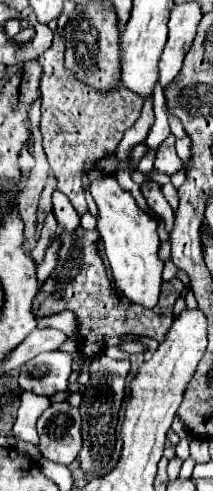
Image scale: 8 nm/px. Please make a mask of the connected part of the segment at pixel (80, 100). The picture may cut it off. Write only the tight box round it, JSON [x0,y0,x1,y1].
[39,32,143,216]

